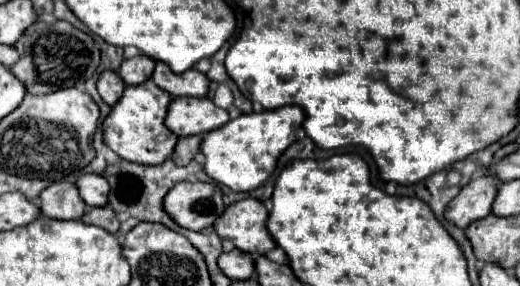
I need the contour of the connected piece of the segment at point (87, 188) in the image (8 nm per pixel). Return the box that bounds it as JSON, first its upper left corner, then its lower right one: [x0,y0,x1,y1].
[76,174,108,206]

